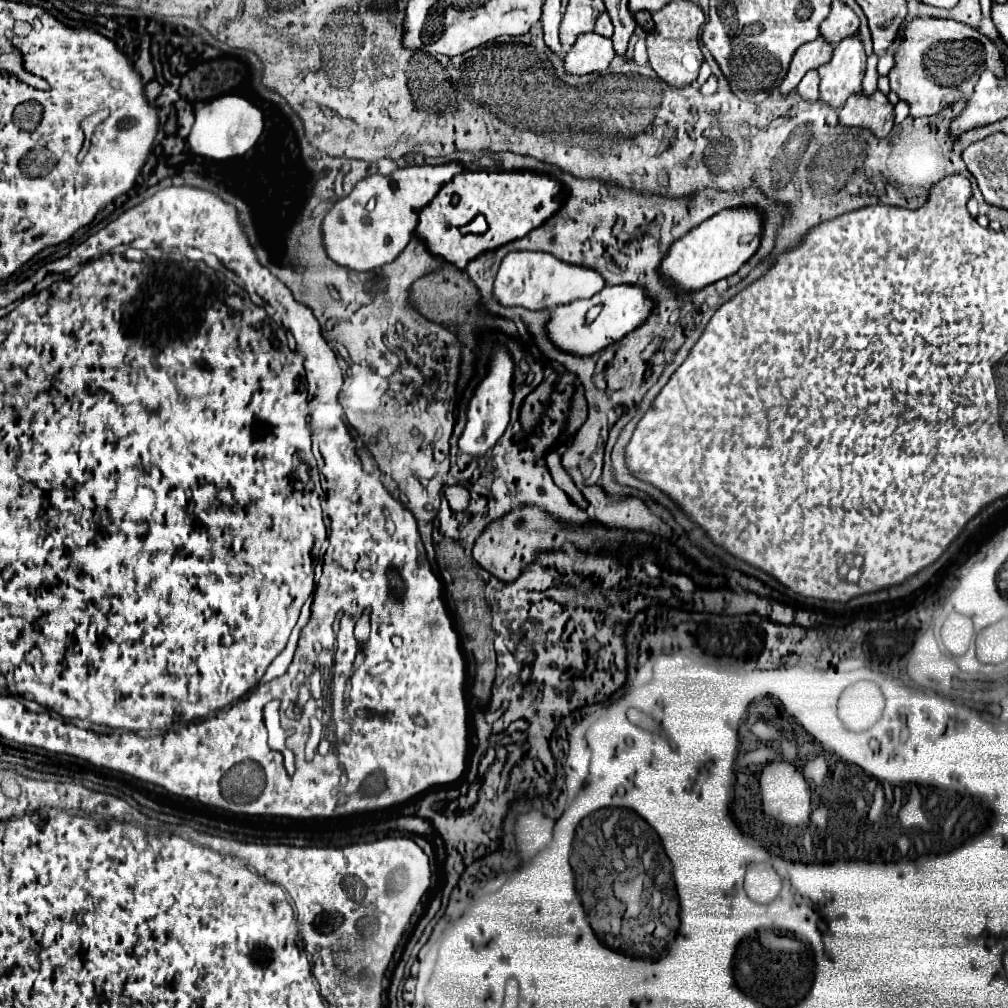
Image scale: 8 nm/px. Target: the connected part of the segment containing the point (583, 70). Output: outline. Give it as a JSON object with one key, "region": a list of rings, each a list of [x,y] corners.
{"region":[[[592,32],[580,36],[576,44],[568,50],[564,58],[564,70],[566,74],[574,76],[584,76],[592,72],[602,74],[610,66],[612,58],[614,58],[612,40]]]}

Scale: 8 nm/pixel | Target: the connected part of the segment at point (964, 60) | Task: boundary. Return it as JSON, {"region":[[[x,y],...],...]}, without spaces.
{"region":[[[914,18],[906,22],[902,42],[894,52],[894,68],[888,74],[890,90],[910,106],[910,116],[934,116],[960,98],[968,98],[982,70],[992,70],[1004,78],[1004,62],[992,40],[956,20]]]}

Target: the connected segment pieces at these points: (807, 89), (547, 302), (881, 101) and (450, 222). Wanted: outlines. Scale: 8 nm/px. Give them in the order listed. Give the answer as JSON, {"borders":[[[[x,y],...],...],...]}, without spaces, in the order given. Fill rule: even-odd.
{"borders":[[[[810,70],[802,78],[802,82],[798,84],[798,94],[808,102],[814,102],[818,98],[818,72],[816,70]]],[[[508,252],[500,264],[494,282],[494,298],[506,308],[526,308],[526,310],[550,310],[558,304],[570,304],[580,298],[592,298],[604,288],[604,280],[596,270],[566,264],[552,254],[544,252]]],[[[876,90],[870,98],[864,94],[854,94],[854,98],[850,96],[842,106],[838,120],[844,128],[860,126],[870,130],[876,138],[886,138],[894,126],[894,106],[880,90]]],[[[464,172],[456,174],[446,186],[440,188],[436,198],[420,210],[416,238],[428,246],[430,254],[444,258],[444,262],[464,270],[472,258],[478,258],[484,252],[496,250],[508,242],[514,242],[526,236],[530,230],[542,226],[550,216],[560,210],[556,194],[560,184],[546,174],[536,172]],[[476,214],[484,214],[488,222],[486,234],[466,234],[462,236],[460,228],[466,226]]]]}

